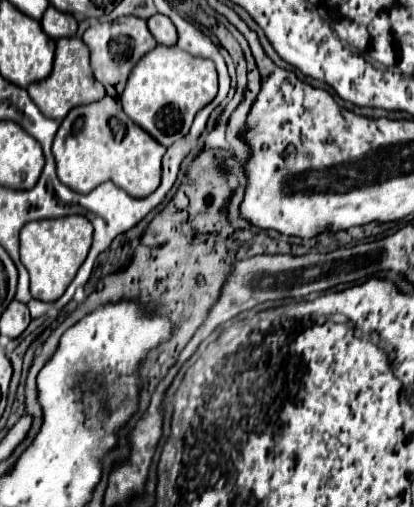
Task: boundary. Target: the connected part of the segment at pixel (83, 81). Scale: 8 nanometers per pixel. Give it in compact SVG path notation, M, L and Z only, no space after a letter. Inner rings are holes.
M71 37L71 39L57 39L57 51L55 51L55 61L53 61L53 71L49 77L43 81L37 81L27 87L27 93L31 95L33 103L41 109L43 115L61 121L73 107L77 105L89 105L93 101L103 99L105 87L91 75L91 55L89 49L85 47L83 39Z

